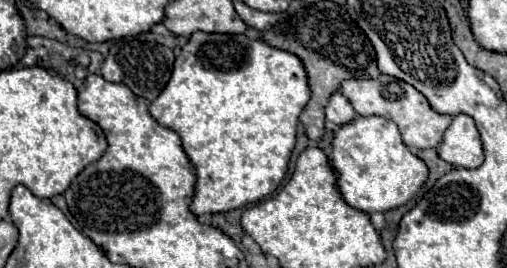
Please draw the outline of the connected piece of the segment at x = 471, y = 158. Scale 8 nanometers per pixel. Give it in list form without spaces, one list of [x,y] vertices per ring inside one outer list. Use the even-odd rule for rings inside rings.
[[[458,114],[452,120],[438,146],[438,154],[442,160],[460,168],[478,168],[484,162],[480,132],[472,116]]]

